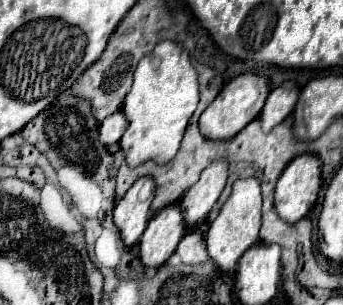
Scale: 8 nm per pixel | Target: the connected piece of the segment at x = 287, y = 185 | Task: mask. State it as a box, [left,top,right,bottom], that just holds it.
[275,154,321,224]

